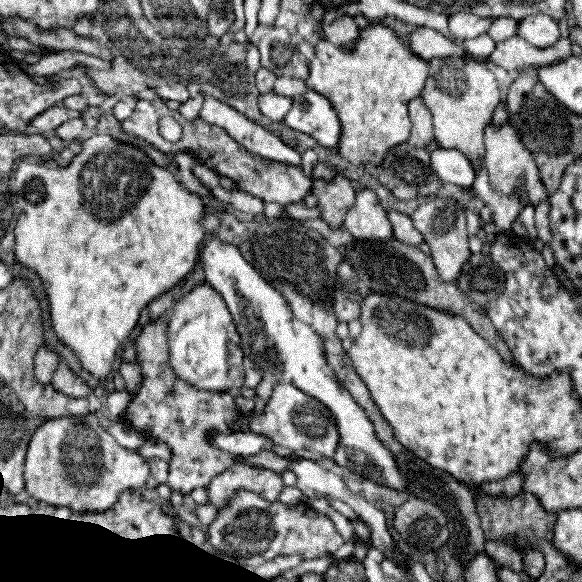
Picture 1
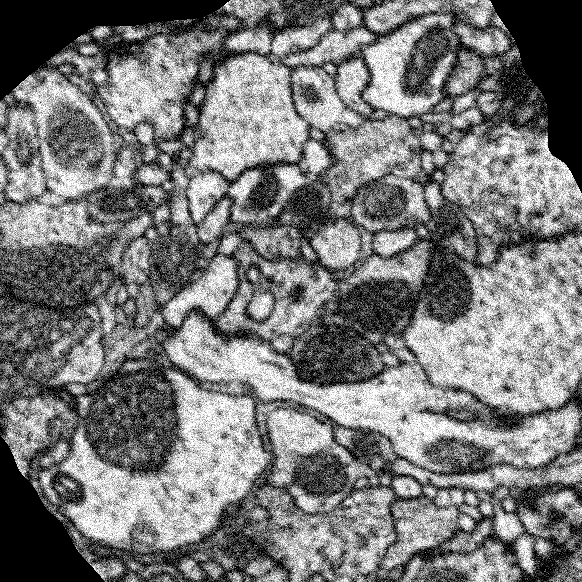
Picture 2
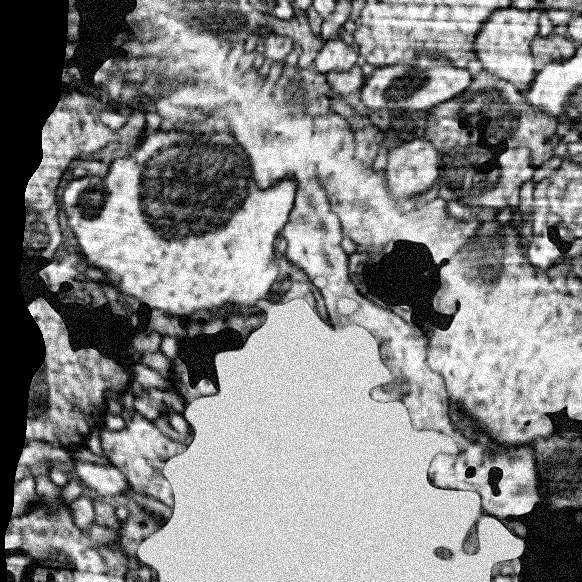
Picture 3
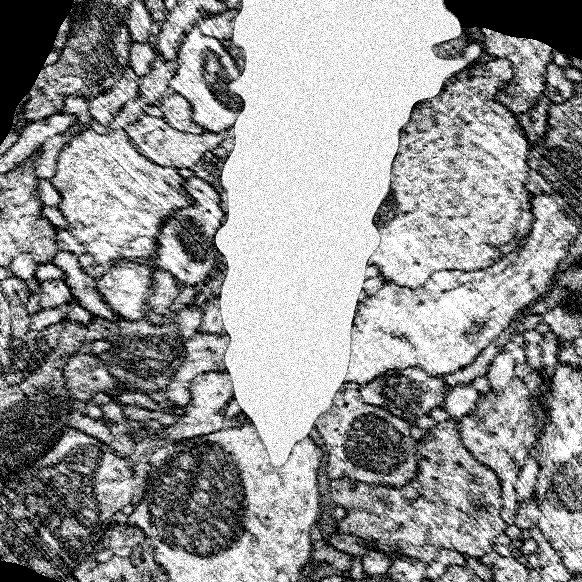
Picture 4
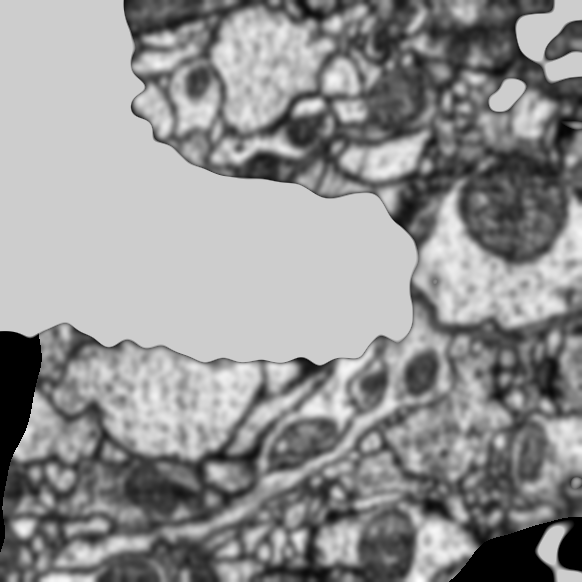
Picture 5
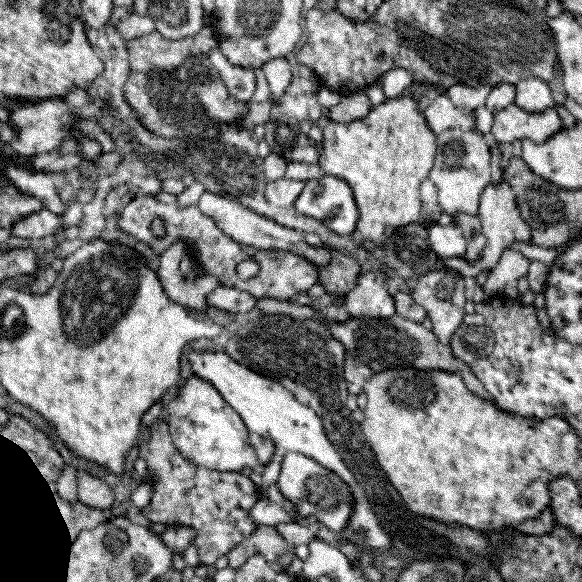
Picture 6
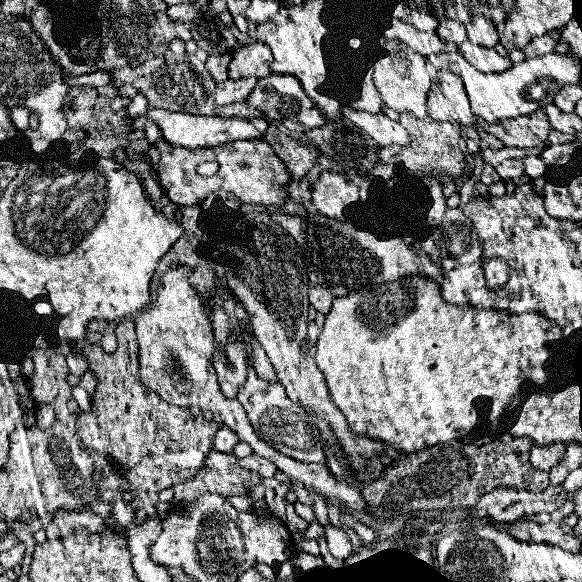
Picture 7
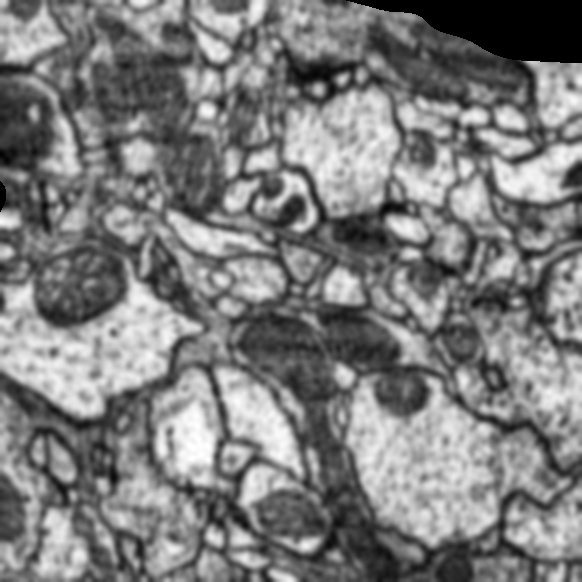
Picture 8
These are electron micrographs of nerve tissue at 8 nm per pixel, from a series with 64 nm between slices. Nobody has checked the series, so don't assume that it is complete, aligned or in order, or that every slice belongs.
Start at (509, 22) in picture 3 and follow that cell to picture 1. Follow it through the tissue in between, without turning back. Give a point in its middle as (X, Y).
(461, 93)

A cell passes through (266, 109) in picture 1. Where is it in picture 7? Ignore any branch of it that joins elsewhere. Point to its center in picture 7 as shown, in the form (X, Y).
(229, 92)

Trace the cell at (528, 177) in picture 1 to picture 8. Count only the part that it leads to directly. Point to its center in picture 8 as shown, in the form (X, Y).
(471, 203)

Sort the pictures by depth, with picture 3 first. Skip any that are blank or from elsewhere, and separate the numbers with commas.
3, 4, 2, 5, 7, 8, 6, 1

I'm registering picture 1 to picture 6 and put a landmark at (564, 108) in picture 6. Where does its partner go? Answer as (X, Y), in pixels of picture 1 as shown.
(578, 43)

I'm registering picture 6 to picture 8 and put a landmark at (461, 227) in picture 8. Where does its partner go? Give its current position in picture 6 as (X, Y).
(488, 226)

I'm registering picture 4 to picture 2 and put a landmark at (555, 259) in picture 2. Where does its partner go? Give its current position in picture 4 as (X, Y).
(442, 120)

